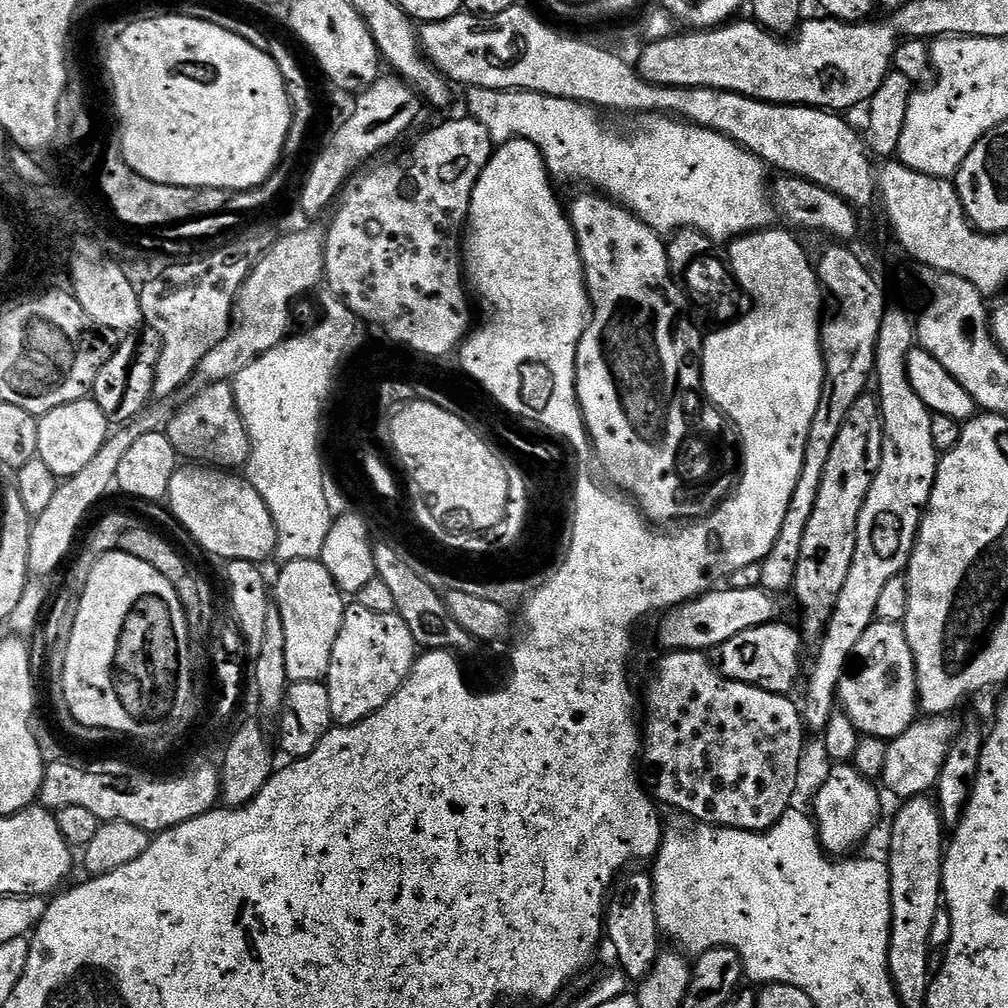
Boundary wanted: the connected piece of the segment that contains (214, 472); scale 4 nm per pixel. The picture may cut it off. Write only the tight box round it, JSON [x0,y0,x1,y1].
[167,464,277,563]

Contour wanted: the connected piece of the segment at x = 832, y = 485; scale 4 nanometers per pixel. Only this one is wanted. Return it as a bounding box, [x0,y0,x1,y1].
[791,394,883,637]

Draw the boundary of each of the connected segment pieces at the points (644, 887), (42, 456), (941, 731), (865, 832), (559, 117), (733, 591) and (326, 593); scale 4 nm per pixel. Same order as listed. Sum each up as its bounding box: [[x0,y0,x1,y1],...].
[[604,870,662,982],[36,398,110,478],[882,716,958,798],[811,763,880,858],[466,88,774,242],[659,586,777,653],[274,560,345,681]]

